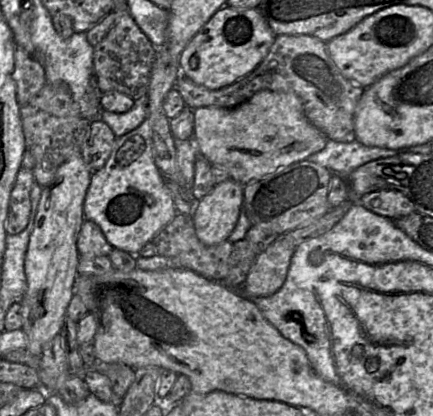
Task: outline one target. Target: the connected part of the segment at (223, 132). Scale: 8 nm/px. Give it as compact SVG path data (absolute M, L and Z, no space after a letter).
M262 90L234 108L199 107L194 112L194 142L212 166L223 168L231 179L246 185L261 180L287 167L300 162L321 151L328 138L307 119L301 99L292 92Z

